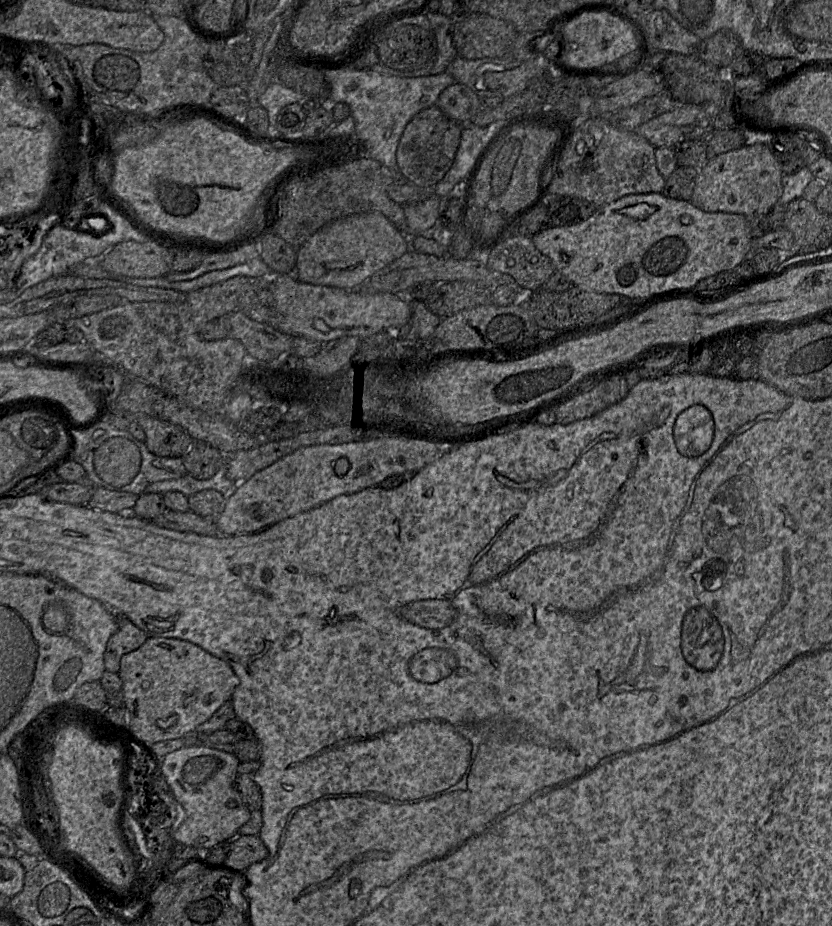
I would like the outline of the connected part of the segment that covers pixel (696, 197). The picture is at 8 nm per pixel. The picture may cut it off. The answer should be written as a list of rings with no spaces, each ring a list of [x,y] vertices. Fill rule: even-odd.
[[[754,144],[719,154],[698,170],[690,202],[705,212],[742,214],[760,218],[779,202],[784,174],[768,145]]]

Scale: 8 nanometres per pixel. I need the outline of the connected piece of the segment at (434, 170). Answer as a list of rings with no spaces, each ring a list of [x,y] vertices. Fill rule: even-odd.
[[[436,105],[421,110],[405,126],[396,160],[404,180],[419,188],[433,188],[453,164],[460,144],[462,124],[448,118]]]

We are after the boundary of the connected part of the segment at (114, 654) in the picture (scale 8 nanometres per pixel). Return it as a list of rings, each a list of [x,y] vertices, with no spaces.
[[[118,617],[118,629],[110,637],[104,652],[106,671],[118,673],[124,654],[139,648],[148,635],[125,617]]]

